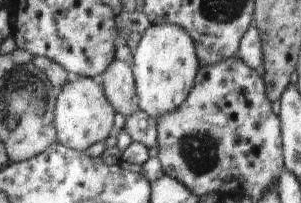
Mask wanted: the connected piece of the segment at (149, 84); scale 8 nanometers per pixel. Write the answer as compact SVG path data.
M151 24L142 35L132 56L131 70L135 79L139 109L154 119L178 109L190 93L201 66L196 43L190 34L179 25Z

